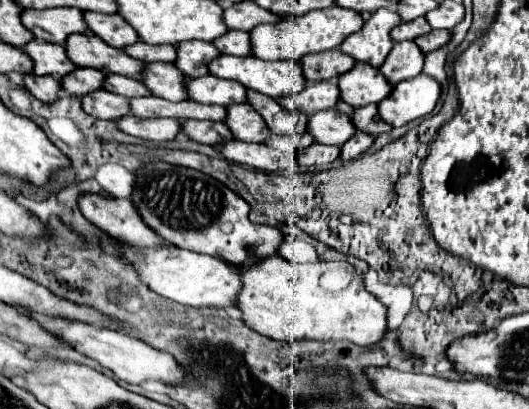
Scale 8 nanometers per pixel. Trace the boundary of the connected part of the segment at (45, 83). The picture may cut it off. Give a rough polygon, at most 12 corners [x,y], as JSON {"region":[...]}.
{"region":[[25,76],[37,100],[53,104],[61,92],[59,78]]}

